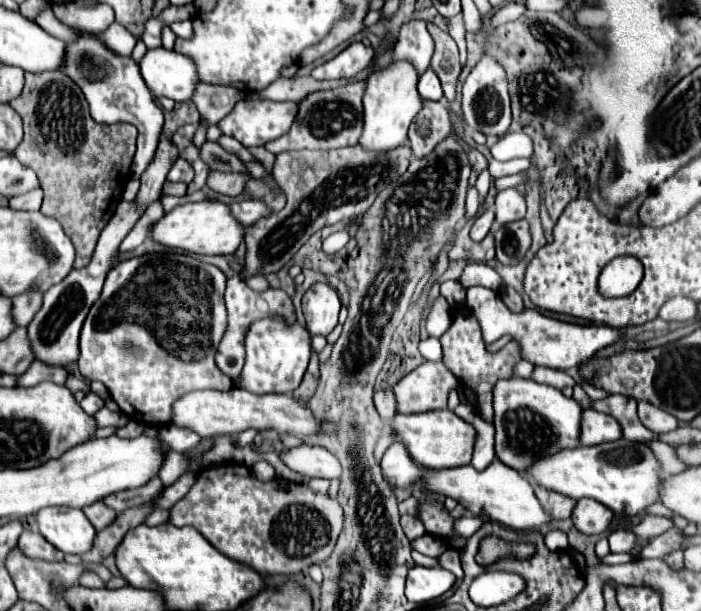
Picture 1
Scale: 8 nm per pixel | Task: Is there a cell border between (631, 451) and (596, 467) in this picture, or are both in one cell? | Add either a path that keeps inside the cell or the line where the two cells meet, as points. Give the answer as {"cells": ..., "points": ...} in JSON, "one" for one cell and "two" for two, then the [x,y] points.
{"cells":"one","points":[[612,457]]}

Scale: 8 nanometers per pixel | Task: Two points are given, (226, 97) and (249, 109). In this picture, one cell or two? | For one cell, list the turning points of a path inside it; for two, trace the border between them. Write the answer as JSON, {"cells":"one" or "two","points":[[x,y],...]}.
{"cells":"two","points":[[218,125],[218,122],[224,116],[227,116],[240,100],[246,98]]}

